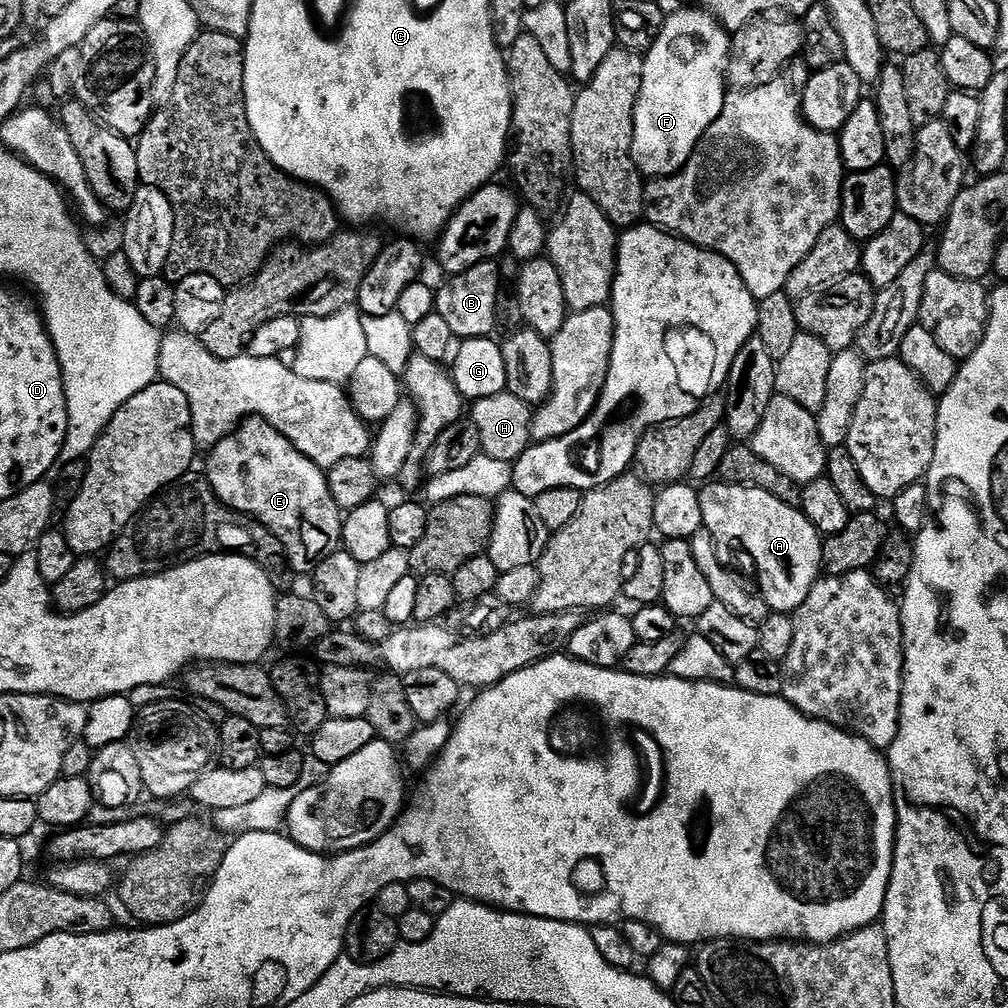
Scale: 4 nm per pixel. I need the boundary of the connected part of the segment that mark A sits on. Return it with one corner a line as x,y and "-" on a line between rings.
708,482
699,489
699,494
704,528
717,541
733,540
744,547
745,554
752,559
752,564
756,567
756,576
760,579
758,591
769,609
774,612
795,613
796,609
802,606
802,602
806,602
813,584
822,576
824,545
820,531
804,517
799,507
774,498
774,494
766,490
747,488
741,484

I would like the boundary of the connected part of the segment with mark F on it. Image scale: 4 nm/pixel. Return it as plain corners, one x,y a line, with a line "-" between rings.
703,7
696,8
680,8
676,13
665,15
664,25
658,34
658,38
654,42
654,46
644,56
644,73
642,74
642,90
636,99
636,109
634,110
634,134
632,135
632,161
636,163
636,169
639,170
641,177
644,178
671,178
676,173
683,170
689,158
696,152
700,139
706,134
706,130
710,130
710,126
714,126
714,122
718,118
718,114
722,114
722,106
726,95
726,73
728,70
728,60
732,50
733,37
728,29
723,28
716,19

